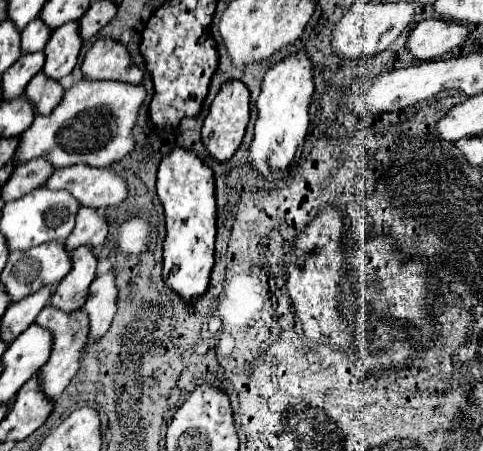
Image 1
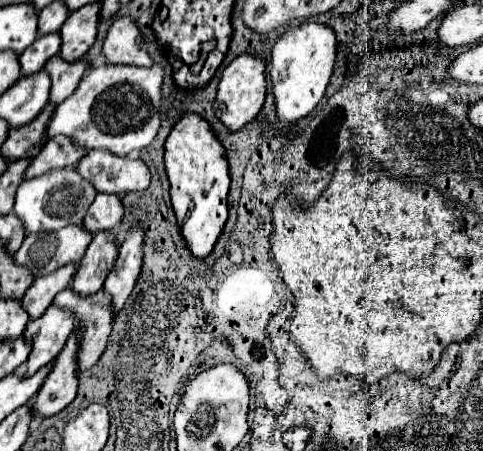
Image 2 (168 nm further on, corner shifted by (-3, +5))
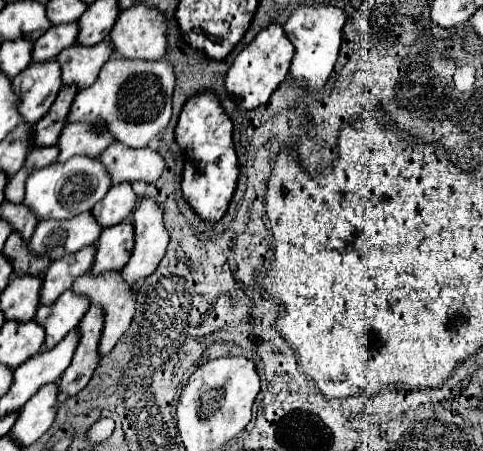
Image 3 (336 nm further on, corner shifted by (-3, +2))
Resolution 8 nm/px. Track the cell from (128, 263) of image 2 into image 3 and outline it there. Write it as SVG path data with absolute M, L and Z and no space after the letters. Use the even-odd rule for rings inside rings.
M143 198L133 212L135 250L123 268L127 284L135 286L139 280L155 272L169 246L169 232L163 224L163 208L153 198Z

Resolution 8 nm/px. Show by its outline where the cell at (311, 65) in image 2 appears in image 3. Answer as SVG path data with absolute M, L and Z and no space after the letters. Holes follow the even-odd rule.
M311 4L311 6L295 8L291 12L289 20L285 22L285 32L295 46L295 56L293 56L289 74L305 90L309 90L309 92L321 90L325 86L327 78L331 76L333 66L339 56L345 18L347 18L345 12L333 4Z

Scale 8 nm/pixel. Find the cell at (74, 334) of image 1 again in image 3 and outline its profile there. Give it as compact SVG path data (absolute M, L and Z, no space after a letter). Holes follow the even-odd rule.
M107 272L107 276L79 276L71 288L75 294L83 294L87 296L93 304L99 304L105 310L105 328L103 328L103 336L99 342L99 354L105 356L113 350L113 346L117 344L117 340L127 332L133 314L135 314L135 288L127 286L127 282L123 280L121 272Z

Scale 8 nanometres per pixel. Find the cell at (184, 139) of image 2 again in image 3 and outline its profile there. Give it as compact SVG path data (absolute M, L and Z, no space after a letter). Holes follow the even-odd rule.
M213 90L199 92L185 102L175 128L175 138L177 144L187 152L181 184L185 200L191 204L201 220L211 224L219 222L235 192L239 164L233 146L233 122L225 114L219 96Z

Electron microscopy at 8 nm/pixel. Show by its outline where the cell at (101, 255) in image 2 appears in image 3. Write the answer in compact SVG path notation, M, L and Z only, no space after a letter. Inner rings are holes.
M121 222L117 226L103 228L103 234L97 242L97 254L91 274L121 270L129 262L133 246L135 246L135 228L131 222Z

